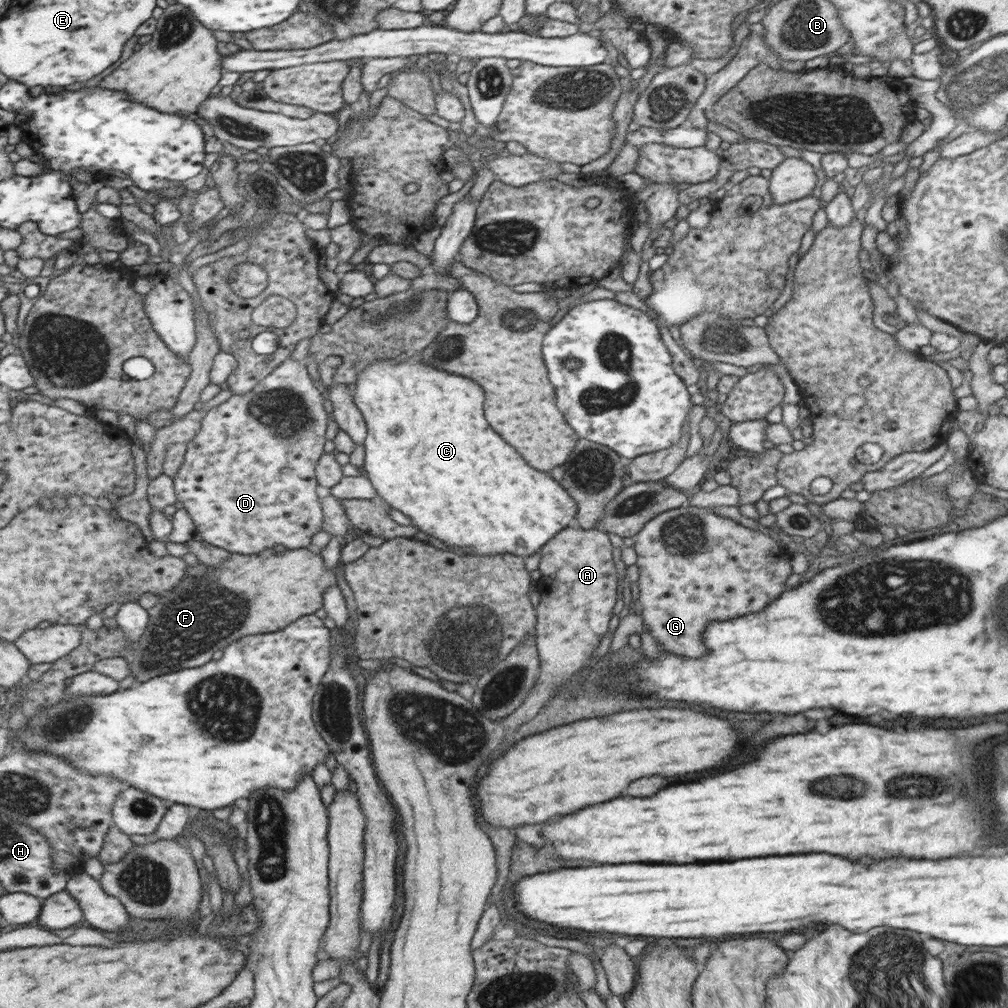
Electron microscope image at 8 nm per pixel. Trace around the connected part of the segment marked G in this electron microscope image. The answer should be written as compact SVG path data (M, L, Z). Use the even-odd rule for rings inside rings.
M684 504L680 508L660 513L652 520L649 520L640 529L640 532L636 533L632 538L635 540L633 548L638 556L637 566L640 568L640 578L635 589L640 592L638 601L640 606L642 606L643 624L646 624L652 631L652 636L661 648L676 654L676 656L686 656L686 658L700 658L700 656L704 656L708 652L708 648L704 646L704 641L702 641L702 632L704 632L704 628L707 628L710 622L714 622L714 620L732 620L732 618L738 618L738 616L744 617L746 614L764 610L768 604L774 602L784 592L786 589L784 583L791 574L790 559L792 554L788 553L786 548L780 546L780 543L774 537L770 537L768 533L762 533L758 529L741 525L737 517L731 518L717 515L707 507L693 507Z

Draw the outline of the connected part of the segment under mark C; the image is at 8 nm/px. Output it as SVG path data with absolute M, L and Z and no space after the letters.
M416 355L410 356L410 359L408 359L408 356L402 360L398 359L398 362L395 362L393 358L376 360L368 364L357 375L355 383L356 389L351 396L354 405L360 410L365 420L367 428L367 436L363 444L366 477L374 485L377 499L386 501L391 508L410 517L412 524L416 525L418 530L435 536L448 546L455 547L455 550L458 550L457 552L460 554L501 556L504 553L510 553L527 558L531 554L538 552L558 532L574 524L575 516L578 512L576 500L564 490L564 487L558 481L550 478L548 476L549 473L539 472L532 466L528 466L526 460L488 426L488 422L484 418L484 410L482 410L484 390L474 380L464 378L464 376L456 376L456 374L448 374L444 370L436 370L434 366L429 366L429 364L418 360Z

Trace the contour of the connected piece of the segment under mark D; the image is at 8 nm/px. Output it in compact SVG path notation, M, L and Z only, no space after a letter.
M290 358L247 394L233 394L228 401L212 408L202 419L200 431L188 441L184 460L173 477L177 500L191 516L197 538L238 554L260 554L276 544L286 549L310 547L312 536L324 525L316 494L316 466L325 453L330 420L324 390L311 380L303 361Z

